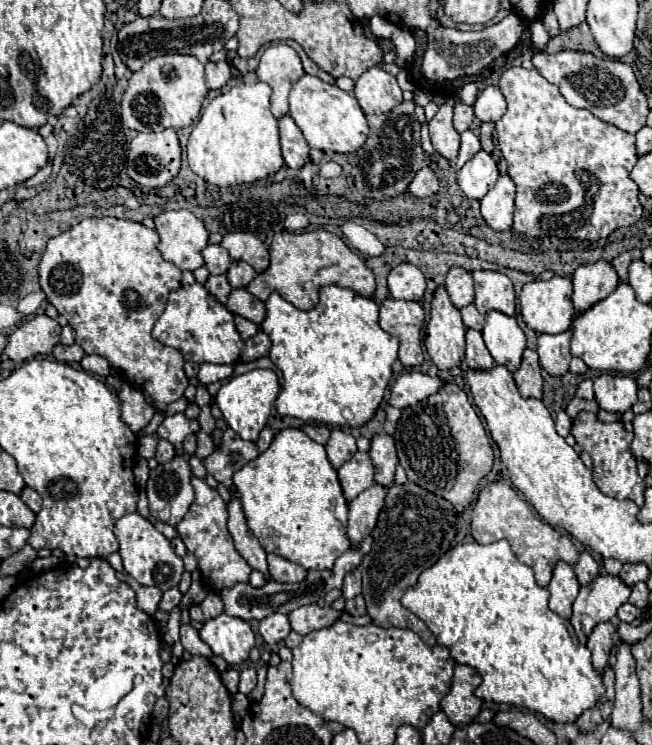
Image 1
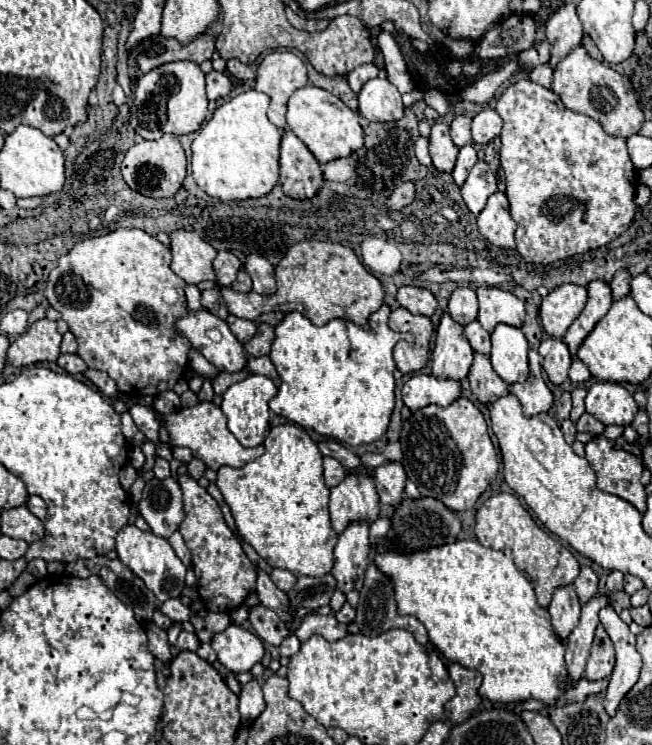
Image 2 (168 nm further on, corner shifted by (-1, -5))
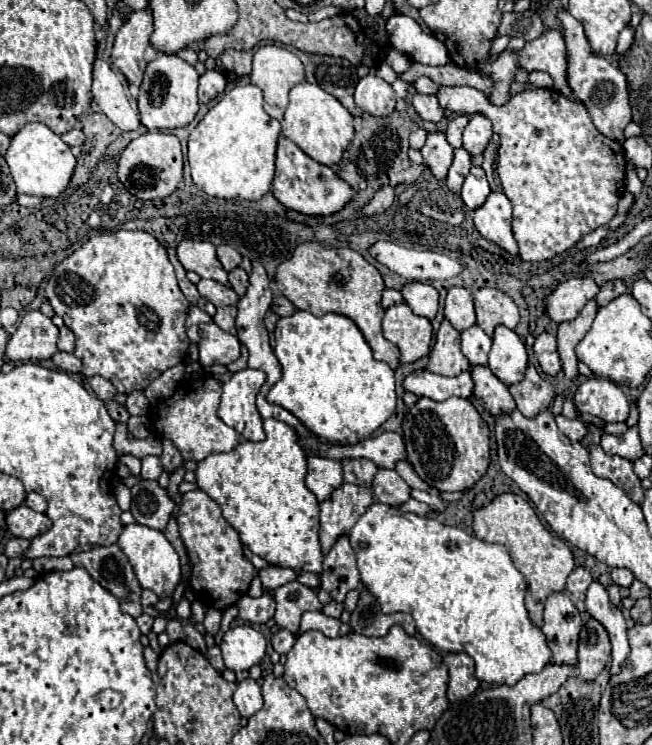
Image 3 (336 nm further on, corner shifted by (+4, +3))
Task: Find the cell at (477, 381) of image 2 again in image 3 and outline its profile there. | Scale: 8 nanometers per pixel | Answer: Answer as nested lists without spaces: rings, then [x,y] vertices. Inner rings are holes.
[[[473,366],[471,376],[475,380],[475,392],[473,396],[479,400],[479,404],[491,414],[511,414],[515,410],[515,400],[509,394],[509,386],[503,384],[487,366]]]

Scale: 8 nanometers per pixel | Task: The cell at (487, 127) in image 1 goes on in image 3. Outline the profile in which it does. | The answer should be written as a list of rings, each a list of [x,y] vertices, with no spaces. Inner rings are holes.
[[[493,136],[489,146],[483,152],[483,170],[485,170],[491,186],[495,186],[495,182],[493,182],[493,174],[495,174],[493,172],[493,164],[495,164],[495,158],[497,158],[497,148],[499,148],[499,136]]]

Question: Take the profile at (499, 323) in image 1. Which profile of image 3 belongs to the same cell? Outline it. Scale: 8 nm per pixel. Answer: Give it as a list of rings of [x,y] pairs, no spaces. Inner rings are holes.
[[[497,326],[493,336],[493,348],[489,352],[491,372],[507,386],[519,384],[527,370],[527,348],[523,340],[509,328]]]

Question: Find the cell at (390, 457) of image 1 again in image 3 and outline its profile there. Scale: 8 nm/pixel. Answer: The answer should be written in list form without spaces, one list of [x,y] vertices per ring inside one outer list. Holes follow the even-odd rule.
[[[379,468],[371,490],[379,502],[389,506],[401,506],[411,498],[411,488],[407,486],[407,482],[395,470],[387,468]]]

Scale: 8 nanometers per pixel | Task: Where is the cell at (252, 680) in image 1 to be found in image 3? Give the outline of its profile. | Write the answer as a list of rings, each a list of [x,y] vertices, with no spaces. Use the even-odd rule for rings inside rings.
[[[245,678],[243,682],[237,684],[237,690],[233,694],[233,702],[241,716],[249,718],[255,712],[263,708],[263,696],[261,696],[261,686],[253,678]]]

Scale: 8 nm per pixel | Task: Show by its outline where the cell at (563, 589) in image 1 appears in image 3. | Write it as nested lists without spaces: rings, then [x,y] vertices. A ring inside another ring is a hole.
[[[559,592],[545,602],[545,624],[541,632],[545,634],[547,646],[551,650],[549,664],[577,664],[577,640],[583,620],[569,600],[567,592]]]

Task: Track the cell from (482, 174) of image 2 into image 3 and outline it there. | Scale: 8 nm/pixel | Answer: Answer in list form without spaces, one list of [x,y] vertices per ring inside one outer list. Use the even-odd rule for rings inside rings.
[[[473,166],[469,176],[463,182],[463,190],[461,190],[463,202],[467,204],[469,210],[475,210],[487,200],[489,194],[491,194],[491,188],[489,188],[489,182],[485,178],[483,168],[481,166]]]

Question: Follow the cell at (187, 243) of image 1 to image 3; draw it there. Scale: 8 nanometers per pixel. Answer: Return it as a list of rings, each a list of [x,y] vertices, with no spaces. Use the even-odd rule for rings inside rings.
[[[183,240],[177,246],[177,258],[183,264],[185,270],[193,270],[197,272],[201,278],[211,278],[215,282],[221,284],[229,284],[227,282],[227,272],[223,270],[217,254],[215,254],[215,246],[209,242],[195,242],[195,240]]]

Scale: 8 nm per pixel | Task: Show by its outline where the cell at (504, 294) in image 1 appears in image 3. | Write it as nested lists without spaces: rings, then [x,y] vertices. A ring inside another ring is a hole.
[[[479,288],[475,294],[475,312],[477,312],[477,326],[487,334],[493,336],[493,330],[503,324],[507,328],[515,328],[519,322],[519,310],[515,302],[497,288]]]

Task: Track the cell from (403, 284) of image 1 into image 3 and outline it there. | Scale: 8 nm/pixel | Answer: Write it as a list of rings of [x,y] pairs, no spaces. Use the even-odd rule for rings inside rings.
[[[409,282],[401,290],[405,302],[413,310],[413,314],[433,320],[439,308],[439,292],[427,282]]]

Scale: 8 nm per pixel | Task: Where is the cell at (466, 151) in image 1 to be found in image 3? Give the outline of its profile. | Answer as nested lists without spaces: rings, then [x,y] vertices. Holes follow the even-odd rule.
[[[457,148],[453,164],[447,174],[447,186],[451,192],[461,192],[461,186],[465,176],[469,174],[469,168],[471,168],[471,156],[465,152],[465,148]]]

